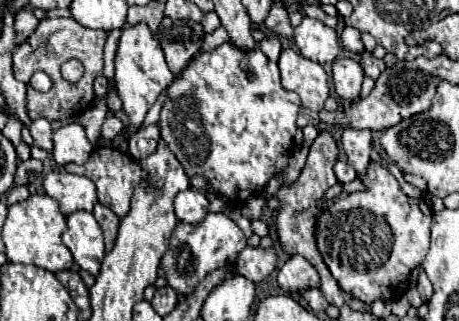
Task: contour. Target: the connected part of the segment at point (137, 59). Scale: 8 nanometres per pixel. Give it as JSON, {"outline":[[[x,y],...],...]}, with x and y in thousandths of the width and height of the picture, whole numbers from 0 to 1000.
{"outline":[[[298,72],[298,78],[272,78],[264,90],[259,140],[255,140],[255,171],[251,171],[251,265],[259,283],[259,302],[268,315],[268,346],[281,364],[281,396],[298,402],[320,346],[333,333],[359,265],[377,246],[377,227],[368,221],[359,184],[355,184],[355,153],[346,146],[342,115],[329,103],[320,72]]]}

